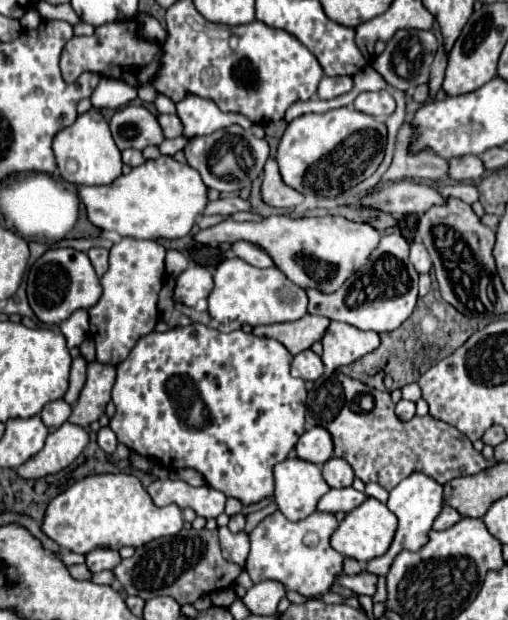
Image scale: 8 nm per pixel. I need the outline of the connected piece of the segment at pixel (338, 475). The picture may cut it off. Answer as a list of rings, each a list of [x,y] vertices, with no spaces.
[[[332,457],[324,463],[324,481],[330,485],[330,487],[350,487],[352,481],[354,481],[354,471],[352,467],[344,461],[344,459],[338,459],[338,457]]]

